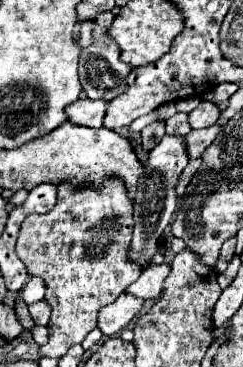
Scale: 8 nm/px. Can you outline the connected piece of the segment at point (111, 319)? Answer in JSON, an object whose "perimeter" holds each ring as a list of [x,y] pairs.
{"perimeter":[[[119,295],[111,305],[107,305],[105,309],[101,309],[99,313],[99,329],[103,331],[105,337],[111,337],[115,333],[119,333],[121,329],[125,329],[133,317],[139,315],[143,307],[143,301],[133,297],[133,295]]]}

